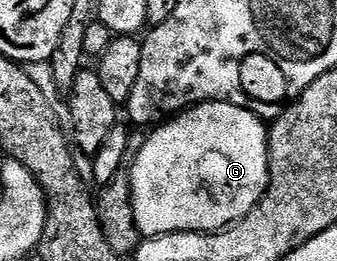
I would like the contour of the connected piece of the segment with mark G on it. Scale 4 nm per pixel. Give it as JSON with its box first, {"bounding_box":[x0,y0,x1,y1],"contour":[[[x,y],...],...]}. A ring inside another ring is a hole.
{"bounding_box":[131,103,269,234],"contour":[[[197,103],[157,126],[131,170],[133,217],[139,234],[215,233],[246,218],[268,188],[269,132],[265,120],[229,103]]]}

